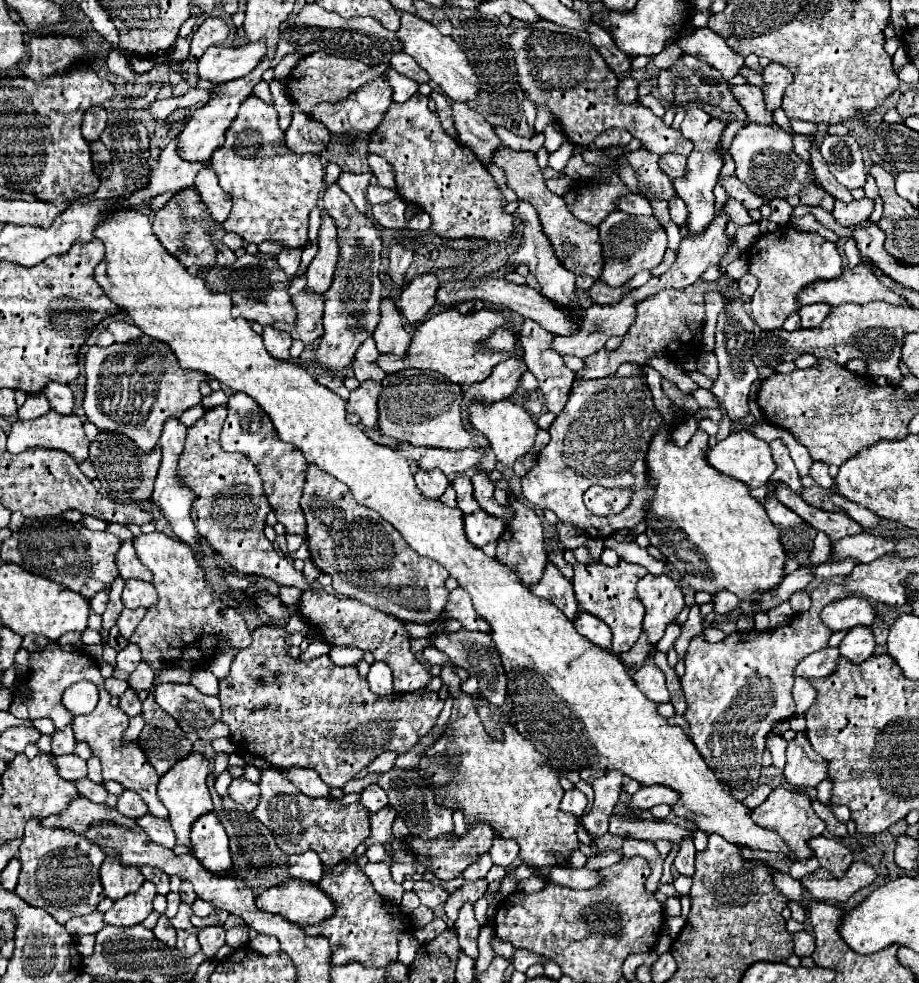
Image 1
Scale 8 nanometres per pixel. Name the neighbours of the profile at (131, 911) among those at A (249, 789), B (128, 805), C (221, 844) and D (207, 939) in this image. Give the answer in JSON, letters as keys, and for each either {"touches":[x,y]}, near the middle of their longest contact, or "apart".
{"A":"apart","B":"apart","C":"apart","D":"apart"}

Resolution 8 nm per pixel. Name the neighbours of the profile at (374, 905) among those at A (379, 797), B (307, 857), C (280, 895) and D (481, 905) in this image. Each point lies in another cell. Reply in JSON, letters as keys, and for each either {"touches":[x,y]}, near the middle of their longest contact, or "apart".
{"A":"apart","B":{"touches":[321,875]},"C":{"touches":[334,903]},"D":"apart"}

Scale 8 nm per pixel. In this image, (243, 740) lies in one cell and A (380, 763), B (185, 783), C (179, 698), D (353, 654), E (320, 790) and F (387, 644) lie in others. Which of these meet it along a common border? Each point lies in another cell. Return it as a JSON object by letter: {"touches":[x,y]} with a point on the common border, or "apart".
{"A":{"touches":[382,754]},"B":"apart","C":{"touches":[220,716]},"D":{"touches":[339,665]},"E":{"touches":[312,769]},"F":{"touches":[409,692]}}

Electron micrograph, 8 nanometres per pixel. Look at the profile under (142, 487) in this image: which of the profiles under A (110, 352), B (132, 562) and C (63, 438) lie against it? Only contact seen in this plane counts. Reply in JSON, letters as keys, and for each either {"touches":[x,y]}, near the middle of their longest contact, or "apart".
{"A":{"touches":[130,439]},"B":"apart","C":{"touches":[88,450]}}

